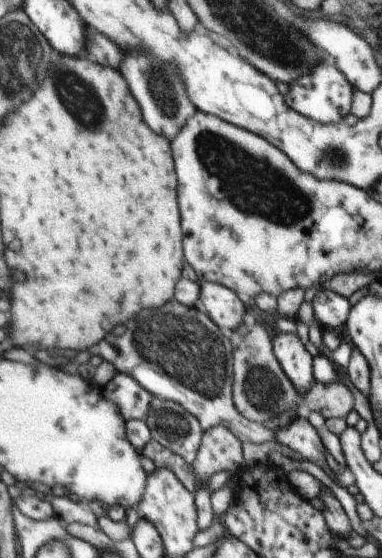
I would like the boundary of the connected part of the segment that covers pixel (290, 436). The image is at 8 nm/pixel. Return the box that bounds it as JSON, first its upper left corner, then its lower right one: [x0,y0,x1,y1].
[276,416,325,468]

